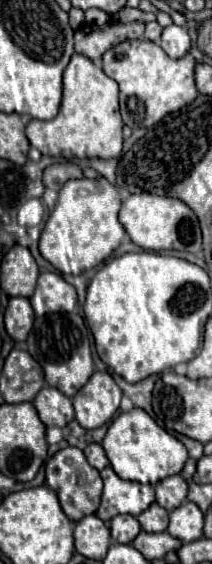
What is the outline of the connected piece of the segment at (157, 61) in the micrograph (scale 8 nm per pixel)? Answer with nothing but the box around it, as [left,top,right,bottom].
[102,41,196,129]

